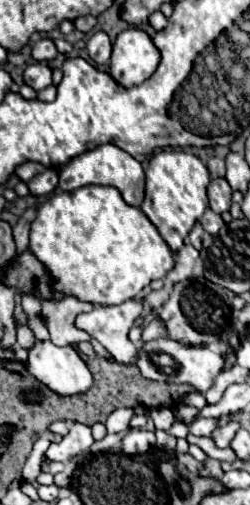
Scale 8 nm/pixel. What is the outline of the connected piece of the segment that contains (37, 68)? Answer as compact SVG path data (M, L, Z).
M31 63L27 65L27 77L25 83L31 85L35 91L41 91L51 85L51 69L47 63Z

